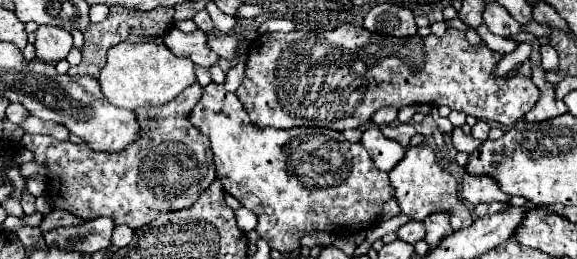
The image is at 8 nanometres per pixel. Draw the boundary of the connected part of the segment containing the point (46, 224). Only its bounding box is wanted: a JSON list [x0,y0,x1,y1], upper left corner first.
[40,209,84,233]

